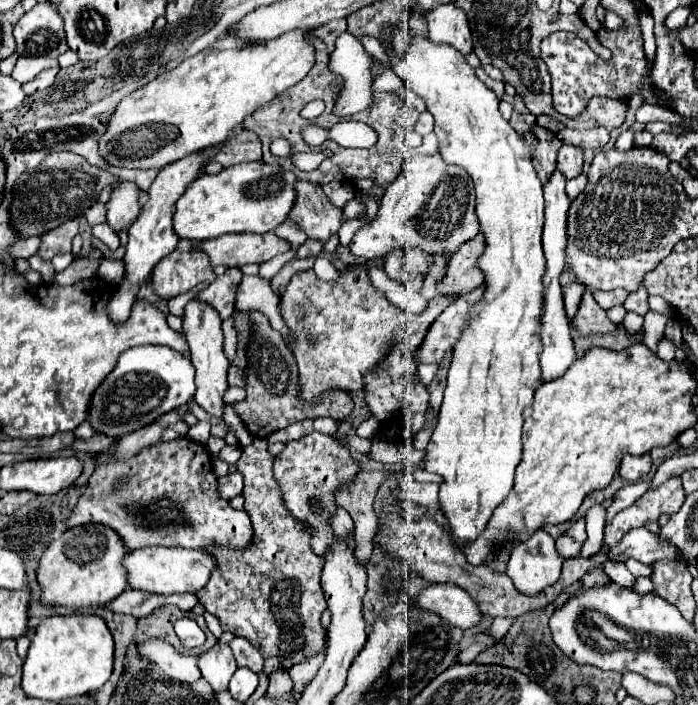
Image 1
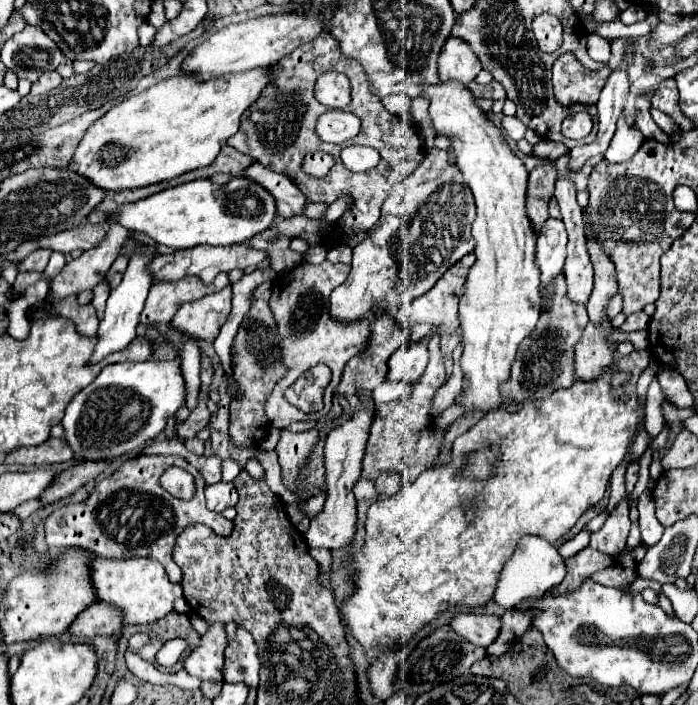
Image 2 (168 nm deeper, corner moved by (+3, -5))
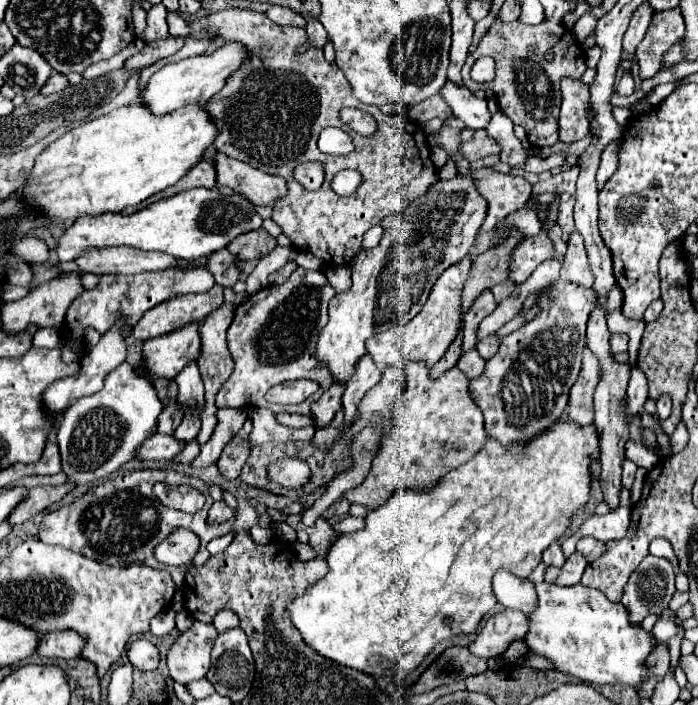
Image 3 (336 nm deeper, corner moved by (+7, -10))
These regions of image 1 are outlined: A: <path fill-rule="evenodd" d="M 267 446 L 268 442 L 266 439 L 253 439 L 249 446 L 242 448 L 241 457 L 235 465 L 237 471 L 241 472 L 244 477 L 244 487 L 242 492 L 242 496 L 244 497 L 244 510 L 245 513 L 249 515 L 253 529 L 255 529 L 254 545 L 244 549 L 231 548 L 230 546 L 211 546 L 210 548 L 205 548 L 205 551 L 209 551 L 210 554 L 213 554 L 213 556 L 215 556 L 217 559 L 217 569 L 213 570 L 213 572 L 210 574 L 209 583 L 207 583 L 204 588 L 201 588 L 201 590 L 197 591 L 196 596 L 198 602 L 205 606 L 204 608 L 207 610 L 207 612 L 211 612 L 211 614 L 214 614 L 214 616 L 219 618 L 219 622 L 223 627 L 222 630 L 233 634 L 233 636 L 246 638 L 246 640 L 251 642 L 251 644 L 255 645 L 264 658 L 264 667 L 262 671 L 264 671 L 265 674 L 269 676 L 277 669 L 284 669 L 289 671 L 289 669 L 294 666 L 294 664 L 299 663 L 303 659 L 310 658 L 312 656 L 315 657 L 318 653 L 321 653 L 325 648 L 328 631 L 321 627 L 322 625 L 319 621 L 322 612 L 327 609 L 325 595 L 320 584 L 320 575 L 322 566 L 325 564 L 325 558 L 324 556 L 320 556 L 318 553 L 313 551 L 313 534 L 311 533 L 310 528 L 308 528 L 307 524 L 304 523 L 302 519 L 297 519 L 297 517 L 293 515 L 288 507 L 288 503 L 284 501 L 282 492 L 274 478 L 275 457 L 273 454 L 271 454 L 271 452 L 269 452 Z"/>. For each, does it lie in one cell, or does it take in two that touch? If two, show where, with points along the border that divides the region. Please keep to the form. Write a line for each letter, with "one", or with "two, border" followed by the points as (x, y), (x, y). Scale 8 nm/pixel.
A: one

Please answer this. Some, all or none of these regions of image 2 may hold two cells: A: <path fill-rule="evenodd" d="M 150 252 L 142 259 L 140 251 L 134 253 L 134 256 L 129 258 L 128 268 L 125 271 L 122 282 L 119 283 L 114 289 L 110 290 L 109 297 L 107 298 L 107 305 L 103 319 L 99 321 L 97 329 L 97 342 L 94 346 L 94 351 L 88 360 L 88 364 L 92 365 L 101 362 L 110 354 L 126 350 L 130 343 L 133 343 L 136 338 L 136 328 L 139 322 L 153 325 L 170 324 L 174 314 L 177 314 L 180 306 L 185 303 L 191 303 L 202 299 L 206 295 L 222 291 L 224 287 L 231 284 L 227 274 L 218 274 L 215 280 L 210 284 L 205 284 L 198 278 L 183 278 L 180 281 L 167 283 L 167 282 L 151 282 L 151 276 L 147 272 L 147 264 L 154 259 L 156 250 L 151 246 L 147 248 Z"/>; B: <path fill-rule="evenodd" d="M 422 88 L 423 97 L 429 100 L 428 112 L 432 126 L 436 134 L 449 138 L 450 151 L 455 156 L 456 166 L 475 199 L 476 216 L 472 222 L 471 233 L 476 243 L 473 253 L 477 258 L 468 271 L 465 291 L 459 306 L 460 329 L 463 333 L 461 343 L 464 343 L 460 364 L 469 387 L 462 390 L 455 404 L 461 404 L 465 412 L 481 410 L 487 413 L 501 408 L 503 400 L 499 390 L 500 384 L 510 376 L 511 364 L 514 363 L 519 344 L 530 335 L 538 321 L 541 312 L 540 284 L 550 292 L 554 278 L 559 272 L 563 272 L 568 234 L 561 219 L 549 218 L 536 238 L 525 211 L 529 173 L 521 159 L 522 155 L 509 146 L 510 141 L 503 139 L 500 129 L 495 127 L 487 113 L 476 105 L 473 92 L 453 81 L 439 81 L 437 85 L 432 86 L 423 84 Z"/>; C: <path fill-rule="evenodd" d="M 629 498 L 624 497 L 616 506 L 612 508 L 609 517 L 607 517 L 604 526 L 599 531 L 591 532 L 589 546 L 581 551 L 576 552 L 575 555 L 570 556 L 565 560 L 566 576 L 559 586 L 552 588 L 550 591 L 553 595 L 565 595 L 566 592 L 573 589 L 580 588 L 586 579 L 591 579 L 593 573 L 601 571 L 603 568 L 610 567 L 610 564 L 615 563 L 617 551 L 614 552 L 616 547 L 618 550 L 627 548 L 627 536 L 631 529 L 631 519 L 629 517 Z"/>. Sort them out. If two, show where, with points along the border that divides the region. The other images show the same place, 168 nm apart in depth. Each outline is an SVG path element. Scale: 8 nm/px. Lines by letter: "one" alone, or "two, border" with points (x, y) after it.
A: two, border (153, 283), (149, 288), (143, 309), (139, 314), (139, 321)
B: two, border (537, 238), (533, 261), (537, 267), (541, 283)
C: two, border (589, 546), (605, 554), (615, 556)

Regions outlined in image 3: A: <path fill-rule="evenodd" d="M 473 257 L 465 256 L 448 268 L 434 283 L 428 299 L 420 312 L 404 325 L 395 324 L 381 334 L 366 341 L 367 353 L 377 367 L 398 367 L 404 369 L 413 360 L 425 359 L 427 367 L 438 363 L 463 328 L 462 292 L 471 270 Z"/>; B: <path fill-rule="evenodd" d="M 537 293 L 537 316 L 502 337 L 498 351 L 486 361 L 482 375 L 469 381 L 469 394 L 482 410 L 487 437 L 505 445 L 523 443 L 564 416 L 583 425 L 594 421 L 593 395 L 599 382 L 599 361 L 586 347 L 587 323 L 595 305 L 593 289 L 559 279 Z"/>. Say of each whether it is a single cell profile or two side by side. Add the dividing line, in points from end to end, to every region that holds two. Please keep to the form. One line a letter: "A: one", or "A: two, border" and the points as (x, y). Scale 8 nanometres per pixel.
A: one
B: two, border (585, 346), (581, 355), (581, 367), (568, 393), (564, 415)

